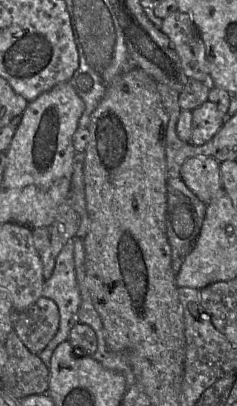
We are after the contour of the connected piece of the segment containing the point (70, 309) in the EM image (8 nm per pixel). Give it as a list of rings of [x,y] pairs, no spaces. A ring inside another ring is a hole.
[[[69,240],[56,257],[50,278],[43,285],[42,296],[52,299],[60,311],[60,325],[55,337],[37,354],[49,368],[55,348],[69,340],[72,327],[79,321],[81,292],[74,264],[74,241]]]

